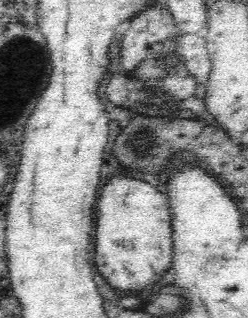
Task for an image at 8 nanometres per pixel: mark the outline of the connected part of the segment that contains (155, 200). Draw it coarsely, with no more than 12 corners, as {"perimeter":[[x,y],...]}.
{"perimeter":[[112,177],[96,203],[94,260],[122,291],[164,281],[166,197]]}

